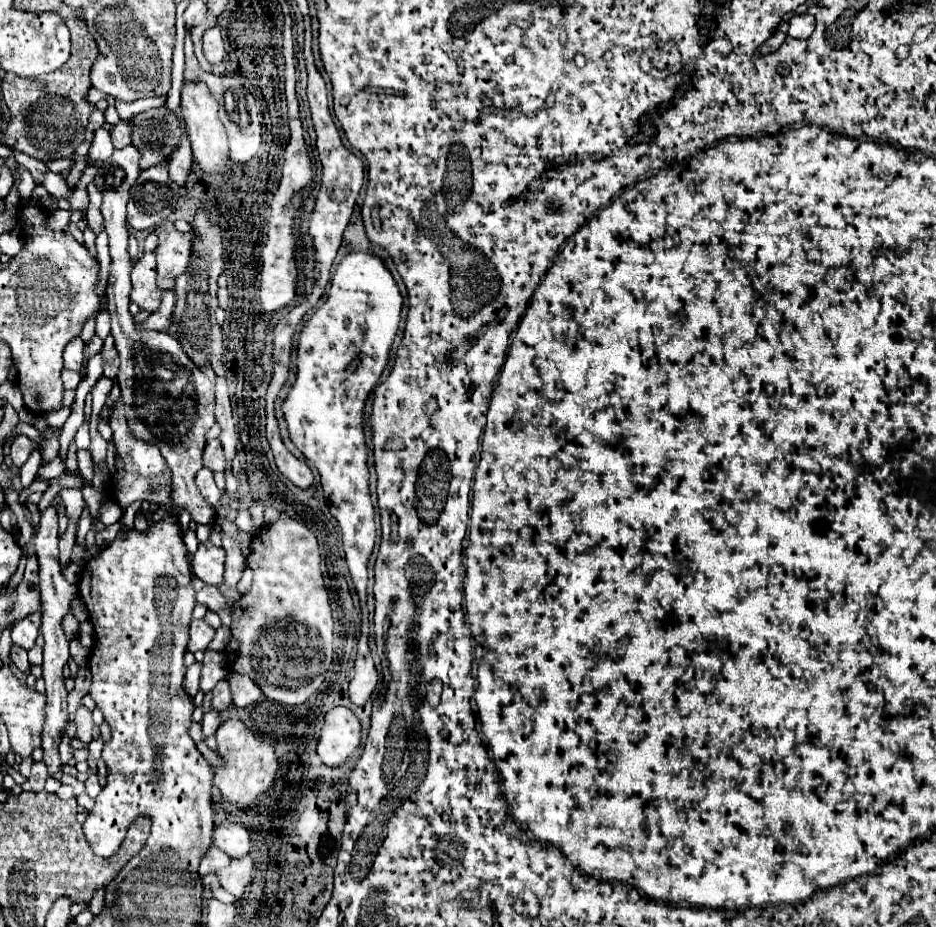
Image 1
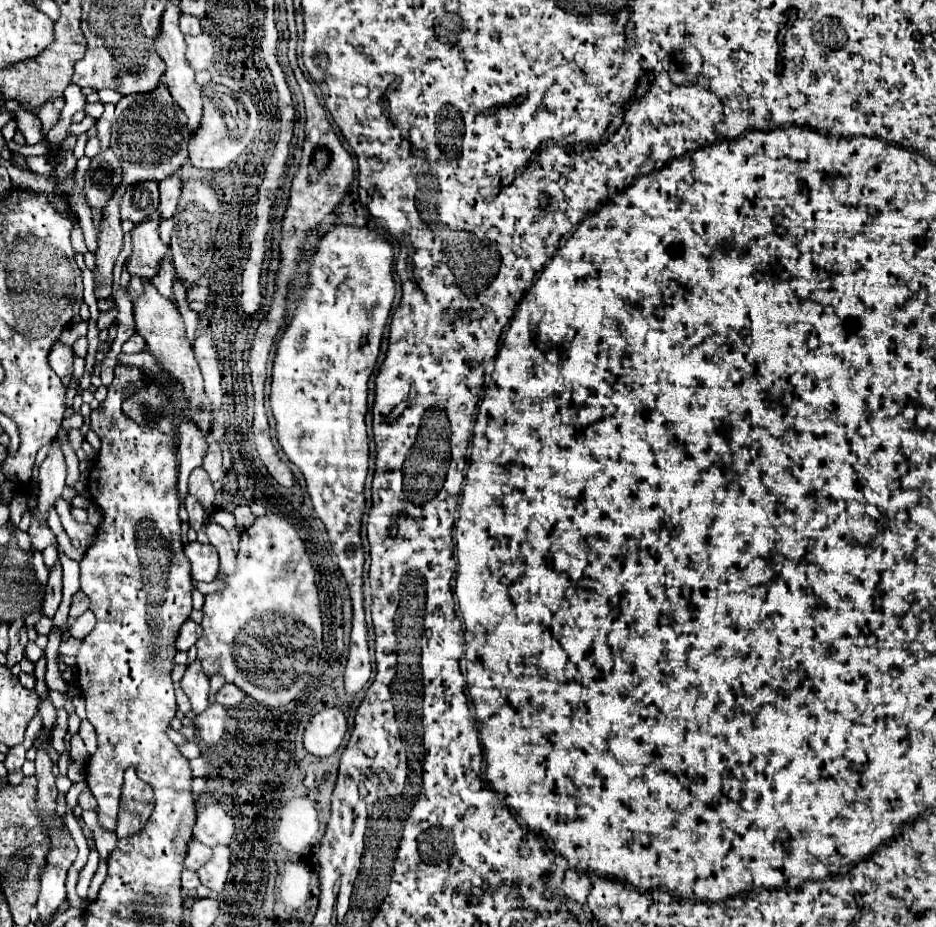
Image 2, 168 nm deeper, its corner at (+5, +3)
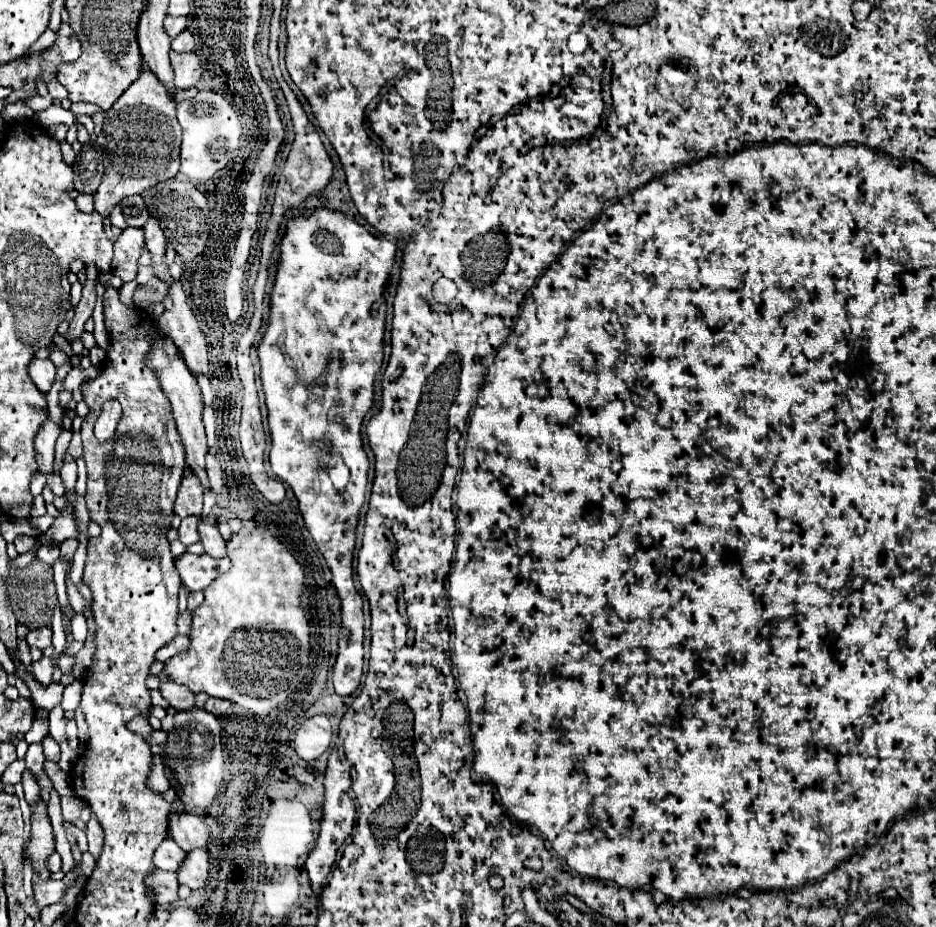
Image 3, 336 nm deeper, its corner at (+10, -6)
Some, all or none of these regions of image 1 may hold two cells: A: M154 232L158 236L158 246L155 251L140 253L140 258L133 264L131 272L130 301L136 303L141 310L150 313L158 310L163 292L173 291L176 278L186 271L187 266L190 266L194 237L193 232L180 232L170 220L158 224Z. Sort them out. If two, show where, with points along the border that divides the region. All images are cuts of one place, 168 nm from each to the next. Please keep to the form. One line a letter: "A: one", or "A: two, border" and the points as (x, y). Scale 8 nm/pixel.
A: two, border (155, 251), (156, 285), (162, 292)

